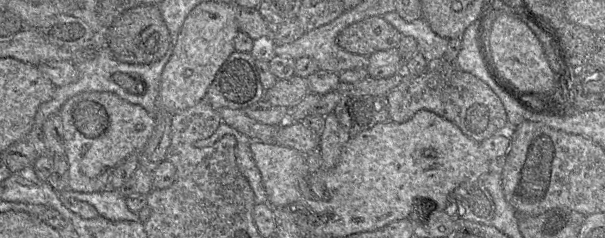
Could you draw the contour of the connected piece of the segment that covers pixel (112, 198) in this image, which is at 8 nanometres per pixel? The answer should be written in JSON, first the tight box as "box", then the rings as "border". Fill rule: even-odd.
{"box":[67,188,140,221],"border":[[[67,188],[70,196],[95,207],[98,215],[110,221],[140,221],[138,214],[130,211],[119,190],[107,188],[100,192],[78,192]]]}

